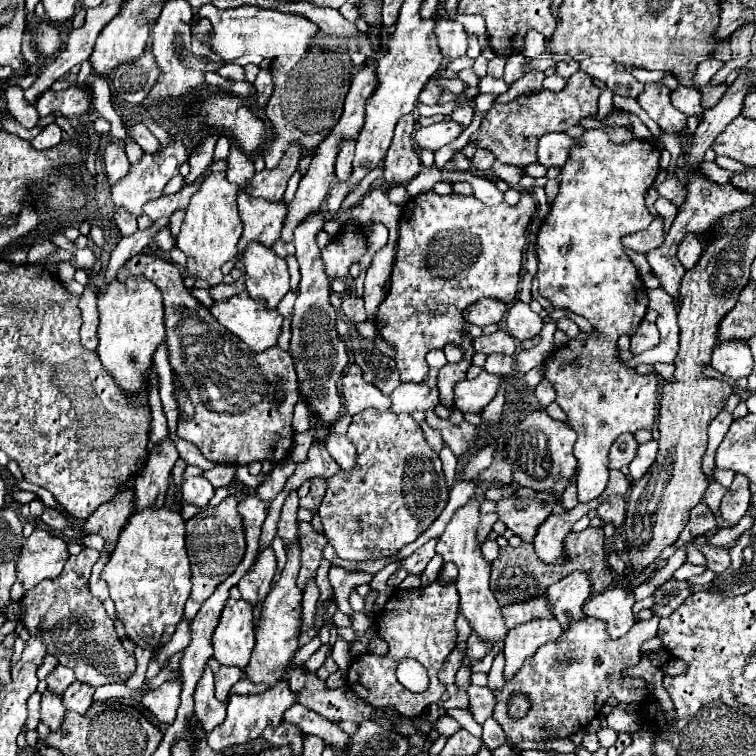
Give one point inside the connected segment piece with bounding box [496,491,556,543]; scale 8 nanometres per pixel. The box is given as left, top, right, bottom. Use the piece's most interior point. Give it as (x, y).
(523, 516)

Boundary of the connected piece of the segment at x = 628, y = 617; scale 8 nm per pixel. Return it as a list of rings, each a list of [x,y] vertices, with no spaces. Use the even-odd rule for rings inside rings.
[[[610,587],[598,595],[594,595],[584,605],[584,613],[590,617],[604,619],[608,623],[608,633],[612,639],[618,639],[628,633],[634,625],[634,593],[624,587]]]

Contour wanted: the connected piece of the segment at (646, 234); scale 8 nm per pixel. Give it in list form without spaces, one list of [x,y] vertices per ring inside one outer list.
[[[656,215],[648,229],[624,237],[624,245],[634,251],[652,251],[664,243],[664,217]]]

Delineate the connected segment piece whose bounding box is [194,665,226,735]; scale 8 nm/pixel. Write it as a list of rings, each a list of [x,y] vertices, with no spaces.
[[[208,665],[204,667],[200,683],[196,685],[194,701],[196,701],[194,711],[196,711],[196,717],[200,721],[200,727],[208,735],[214,727],[218,727],[224,721],[224,715],[226,715],[226,703],[216,701],[214,675],[212,675]]]

